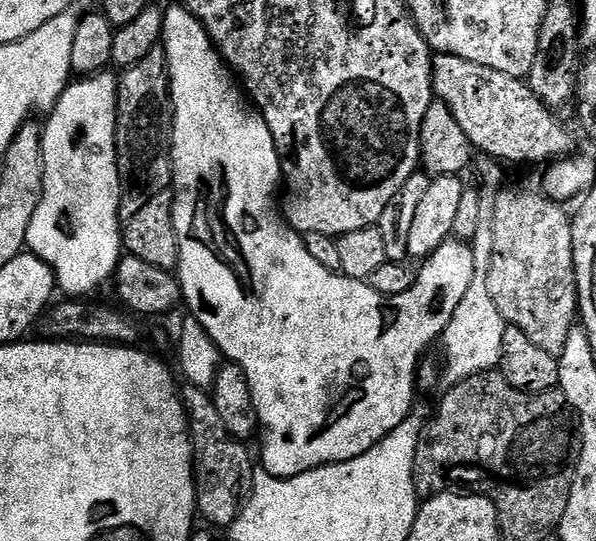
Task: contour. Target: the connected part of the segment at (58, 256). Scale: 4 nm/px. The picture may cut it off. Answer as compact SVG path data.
M111 71L96 73L94 77L75 79L68 84L61 99L50 110L43 134L43 194L29 223L26 248L48 265L55 273L55 283L71 299L87 299L110 282L115 268L124 256L123 230L119 220L119 204L123 184L119 178L119 164L115 154L115 124L119 83Z

